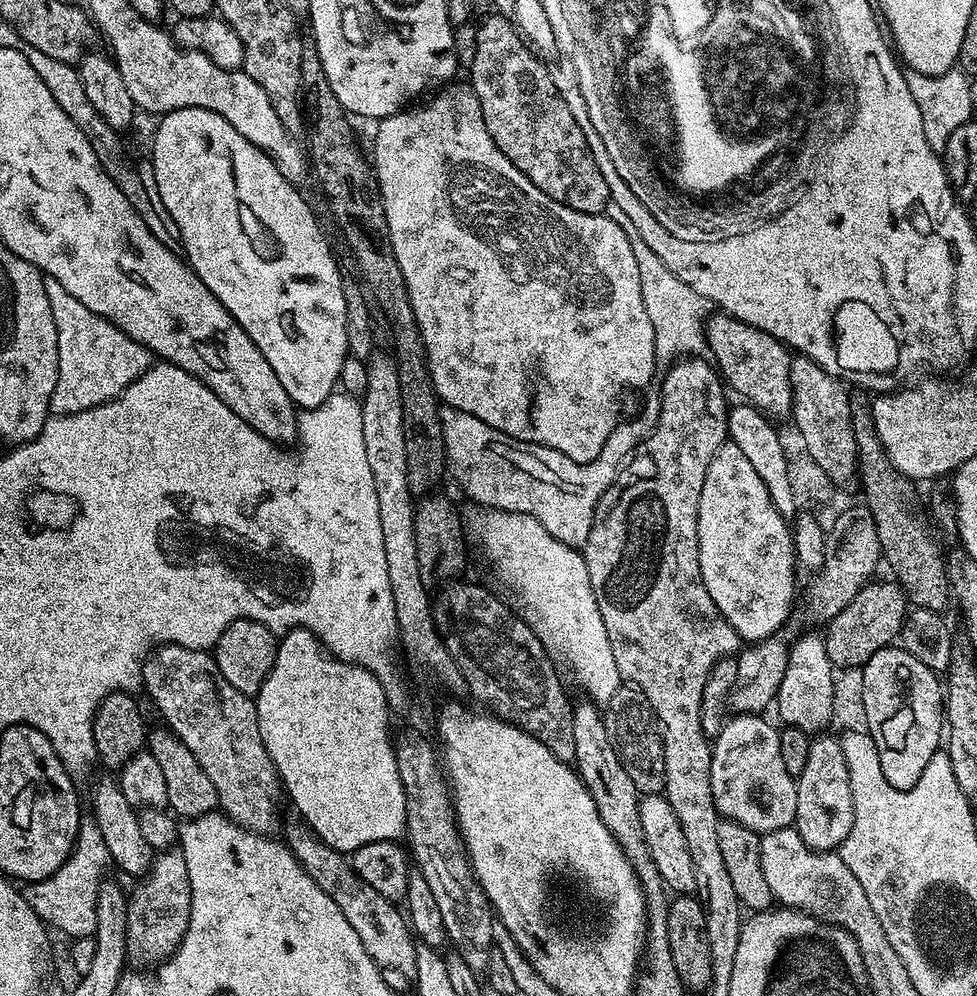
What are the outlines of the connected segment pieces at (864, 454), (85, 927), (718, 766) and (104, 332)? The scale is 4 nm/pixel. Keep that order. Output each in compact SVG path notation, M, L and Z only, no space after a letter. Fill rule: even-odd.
M864 390L856 391L860 392L853 391L850 396L850 414L852 429L856 432L858 476L860 472L860 480L864 483L864 496L868 499L866 507L876 523L883 559L892 567L893 574L897 576L893 577L915 607L943 613L948 600L950 601L945 555L940 554L940 548L932 541L931 534L908 512L912 508L913 481L903 476L884 453L876 427L872 424L869 393Z
M91 818L81 819L80 832L73 846L71 863L62 872L56 872L52 879L42 882L38 891L38 903L47 909L45 922L49 929L57 928L65 932L68 938L96 935L96 907L98 906L98 890L106 879L104 867L109 867L108 847L100 827Z
M760 714L733 715L714 737L710 766L710 786L716 811L723 819L733 820L757 834L791 828L796 822L796 777L789 774L782 762L782 746L777 725L767 724L764 718Z
M45 276L44 289L46 298L50 298L54 326L58 330L58 382L52 395L52 416L68 416L72 412L102 406L121 396L126 386L152 367L154 362L148 349L134 342L106 318L94 314L94 310L86 310L62 282Z

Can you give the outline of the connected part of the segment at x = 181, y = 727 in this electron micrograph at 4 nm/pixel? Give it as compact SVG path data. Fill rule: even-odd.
M162 644L159 645L149 655L148 659L144 661L144 674L142 677L143 691L148 691L150 699L156 703L158 711L164 715L163 723L171 730L175 736L180 739L186 747L190 750L190 754L194 754L194 758L198 758L198 766L202 766L202 770L206 770L206 775L210 777L210 782L214 782L214 790L220 799L218 808L223 812L228 819L240 824L243 828L249 828L251 832L258 832L261 834L275 833L276 828L276 799L282 796L282 785L280 783L280 776L276 773L274 762L270 758L270 754L266 750L266 746L262 742L262 734L258 730L258 714L256 713L256 701L253 697L242 694L238 690L234 690L234 686L230 686L230 682L226 682L221 678L220 671L216 665L215 655L209 654L207 651L201 650L197 647L183 648L177 644Z

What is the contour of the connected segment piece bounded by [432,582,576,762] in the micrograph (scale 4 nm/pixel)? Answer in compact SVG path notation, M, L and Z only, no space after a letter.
M449 583L439 589L440 597L435 597L432 617L441 636L444 637L446 650L456 659L460 667L463 683L481 700L483 707L493 716L500 717L508 724L518 726L523 732L530 733L542 746L549 748L562 761L575 761L573 701L564 693L564 684L552 665L553 657L544 648L543 642L533 634L528 623L516 616L491 592L480 584Z

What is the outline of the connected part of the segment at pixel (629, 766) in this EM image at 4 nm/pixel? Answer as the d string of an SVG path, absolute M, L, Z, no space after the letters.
M621 683L620 688L614 690L614 698L603 705L602 715L610 746L614 746L614 754L618 754L618 762L622 762L626 774L630 774L630 782L634 782L636 791L644 796L663 793L666 782L664 741L654 723L652 707L644 691L634 684Z

